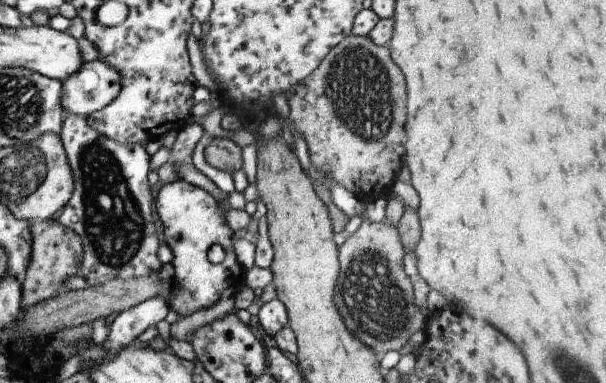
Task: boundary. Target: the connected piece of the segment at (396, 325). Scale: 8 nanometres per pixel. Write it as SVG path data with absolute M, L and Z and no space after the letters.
M362 219L357 230L350 234L337 250L339 276L334 288L333 302L346 329L374 353L400 350L408 342L412 333L424 328L424 317L413 302L413 290L410 286L413 281L402 270L403 247L396 226L384 220L371 222Z

